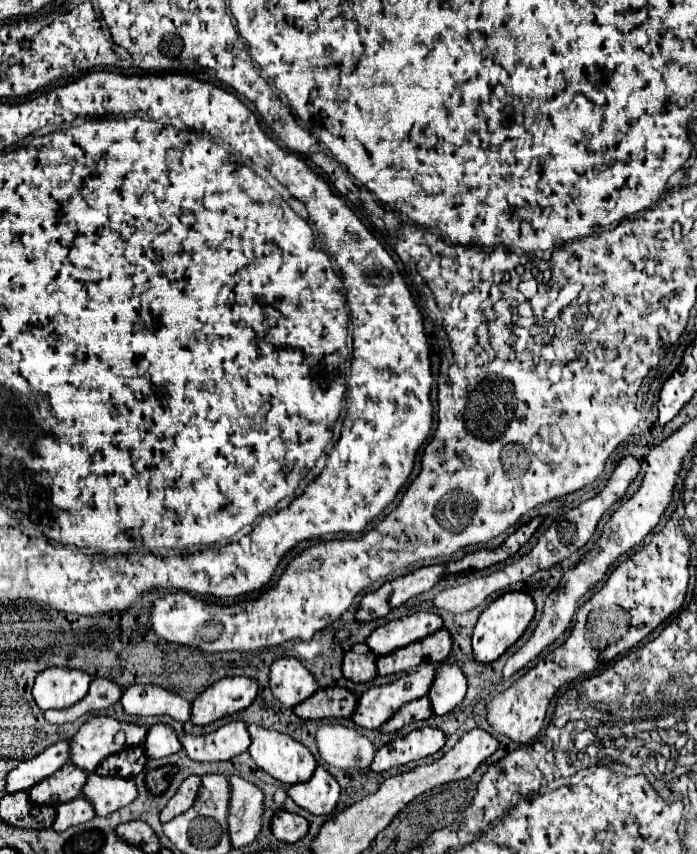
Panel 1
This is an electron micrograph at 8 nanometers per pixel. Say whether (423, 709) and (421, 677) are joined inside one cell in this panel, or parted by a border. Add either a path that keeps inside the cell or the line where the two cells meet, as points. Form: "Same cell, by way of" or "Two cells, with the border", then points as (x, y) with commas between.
Two cells, with the border (380, 729), (382, 724), (390, 720), (396, 712), (399, 712), (402, 706), (405, 706), (412, 700), (428, 695)

